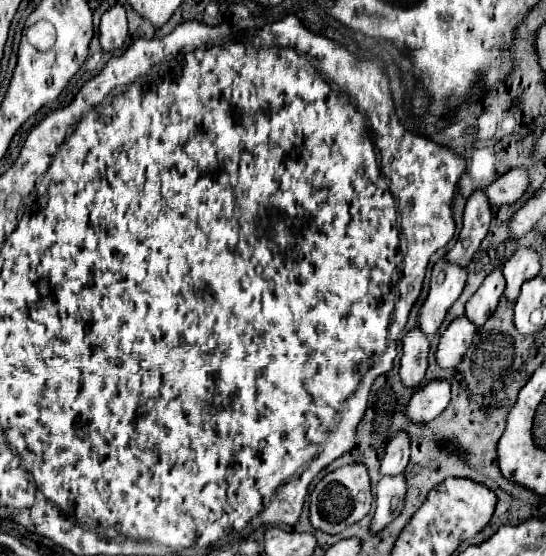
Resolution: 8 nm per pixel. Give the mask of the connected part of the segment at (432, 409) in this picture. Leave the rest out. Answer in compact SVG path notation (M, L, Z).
M431 380L415 390L405 414L413 422L429 422L445 410L449 400L451 400L451 382Z

